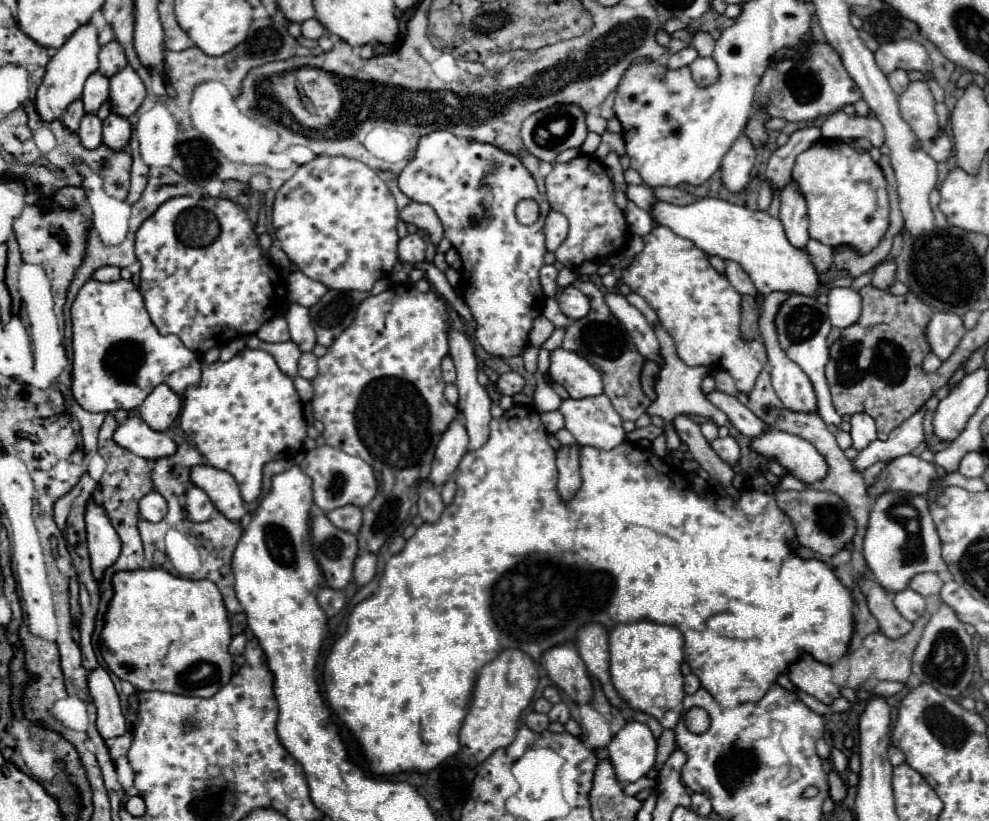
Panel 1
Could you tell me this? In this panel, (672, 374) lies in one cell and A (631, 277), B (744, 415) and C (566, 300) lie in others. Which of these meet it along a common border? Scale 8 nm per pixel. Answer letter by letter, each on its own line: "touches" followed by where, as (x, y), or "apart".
A: touches (677, 352)
B: touches (718, 408)
C: apart

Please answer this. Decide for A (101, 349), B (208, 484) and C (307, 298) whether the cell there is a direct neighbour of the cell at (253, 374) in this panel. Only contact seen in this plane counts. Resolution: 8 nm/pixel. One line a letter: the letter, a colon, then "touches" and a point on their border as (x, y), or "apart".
A: touches (198, 381)
B: touches (232, 476)
C: apart

